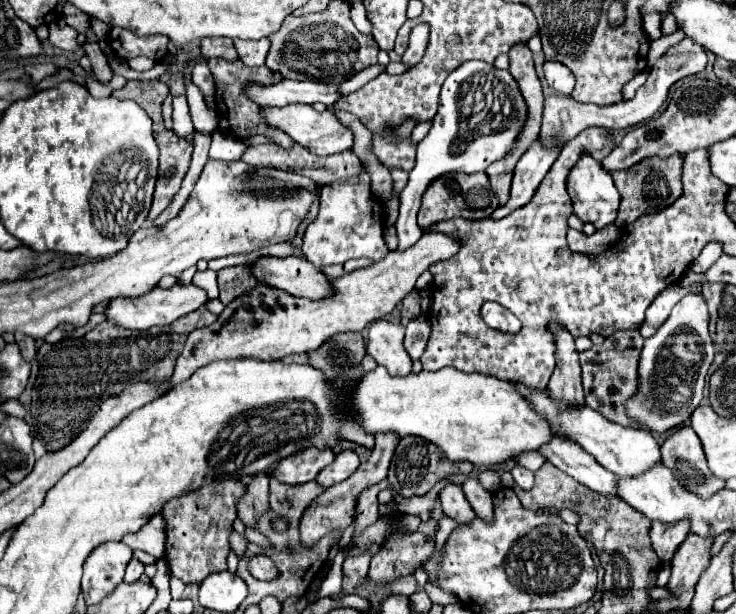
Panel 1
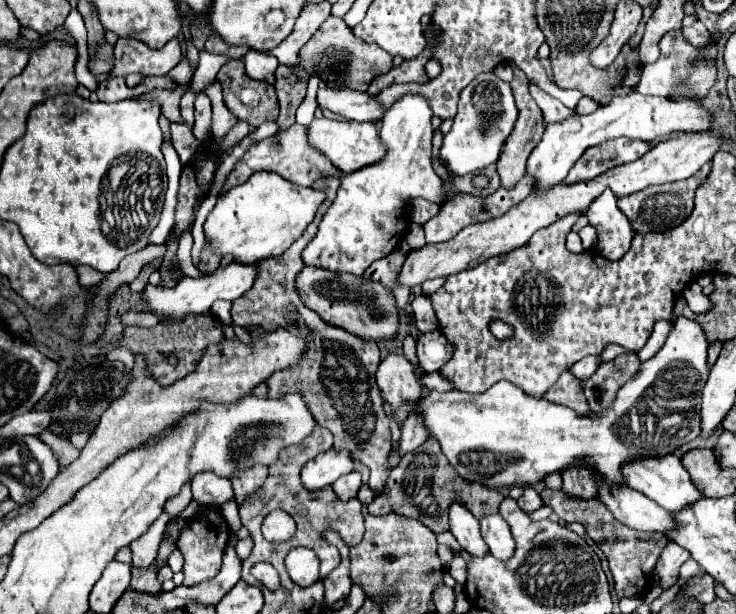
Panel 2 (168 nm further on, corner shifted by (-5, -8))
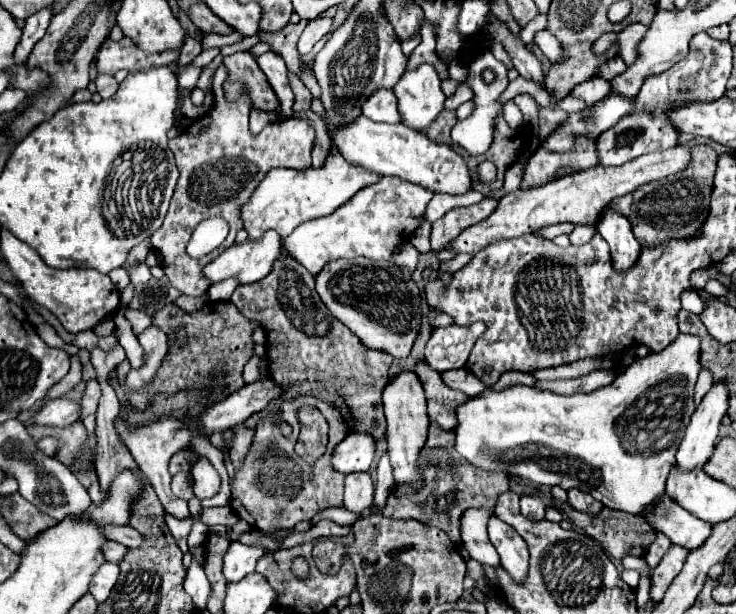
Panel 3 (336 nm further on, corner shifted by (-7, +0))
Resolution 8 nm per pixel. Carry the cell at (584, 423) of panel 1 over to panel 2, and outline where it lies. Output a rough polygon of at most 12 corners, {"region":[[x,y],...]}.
{"region":[[678,454],[624,462],[630,488],[676,512],[702,494]]}

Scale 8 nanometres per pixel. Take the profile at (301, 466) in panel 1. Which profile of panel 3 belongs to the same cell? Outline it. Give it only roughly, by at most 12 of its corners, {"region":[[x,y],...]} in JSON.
{"region":[[350,432],[334,450],[342,474],[368,472],[376,440]]}

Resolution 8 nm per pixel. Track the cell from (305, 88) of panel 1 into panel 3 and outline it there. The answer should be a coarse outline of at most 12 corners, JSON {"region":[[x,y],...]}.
{"region":[[378,90],[362,106],[374,122],[400,124],[398,100],[392,90]]}

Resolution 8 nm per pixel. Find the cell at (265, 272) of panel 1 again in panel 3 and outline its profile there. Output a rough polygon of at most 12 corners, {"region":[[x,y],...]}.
{"region":[[390,260],[330,262],[326,308],[362,344],[406,358],[422,290]]}

